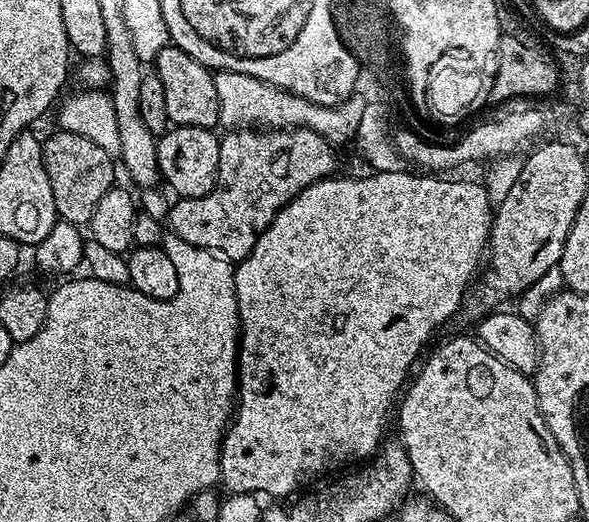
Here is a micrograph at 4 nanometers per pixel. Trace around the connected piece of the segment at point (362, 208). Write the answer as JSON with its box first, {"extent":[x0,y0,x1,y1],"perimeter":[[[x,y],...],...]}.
{"extent":[222,171,494,499],"perimeter":[[[418,171],[371,172],[370,177],[338,176],[331,175],[299,191],[275,215],[270,226],[258,236],[256,247],[252,247],[252,251],[245,259],[237,262],[234,286],[240,322],[241,348],[238,351],[240,400],[236,405],[236,416],[224,434],[226,442],[222,445],[225,461],[222,466],[222,481],[230,488],[231,494],[253,494],[257,491],[259,494],[275,493],[278,496],[275,498],[282,499],[285,498],[282,497],[285,493],[290,493],[297,487],[298,477],[302,481],[310,481],[321,473],[333,474],[338,471],[333,469],[338,469],[349,461],[362,463],[373,458],[383,444],[382,436],[386,433],[386,420],[389,417],[391,420],[392,406],[399,400],[416,362],[423,356],[422,348],[433,339],[434,332],[445,321],[453,319],[457,309],[459,312],[463,308],[467,292],[483,264],[484,254],[490,244],[490,225],[494,221],[494,209],[485,185],[477,180],[449,181],[446,178],[449,176],[446,175],[423,175]]]}

